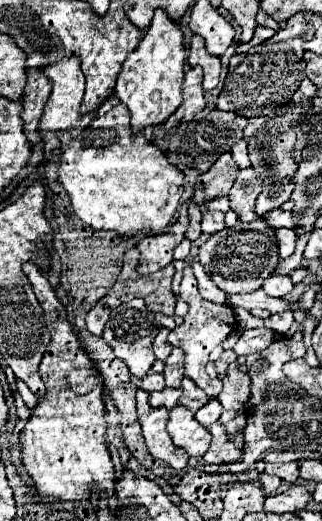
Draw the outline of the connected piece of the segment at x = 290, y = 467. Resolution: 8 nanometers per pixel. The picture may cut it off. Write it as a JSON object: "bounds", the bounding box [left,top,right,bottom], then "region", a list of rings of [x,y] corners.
{"bounds":[265,462,299,484],"region":[[[287,462],[287,464],[265,464],[265,472],[267,474],[275,474],[279,476],[281,480],[285,480],[287,484],[293,484],[297,478],[299,478],[299,466],[297,462]]]}

